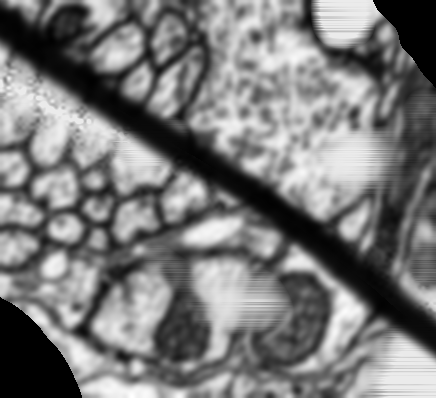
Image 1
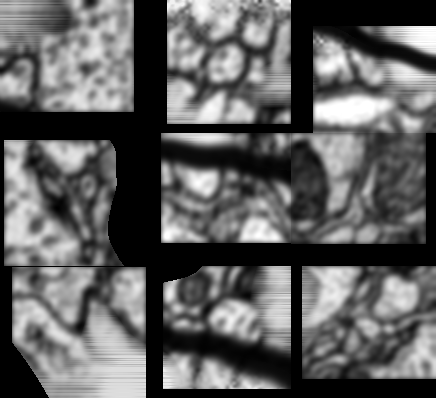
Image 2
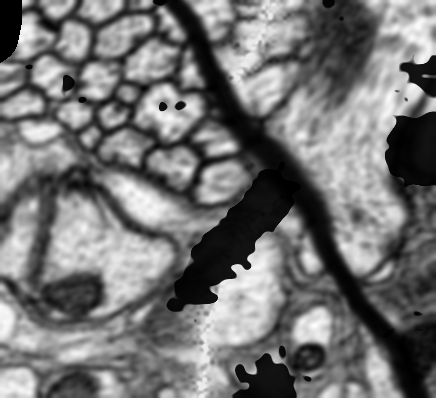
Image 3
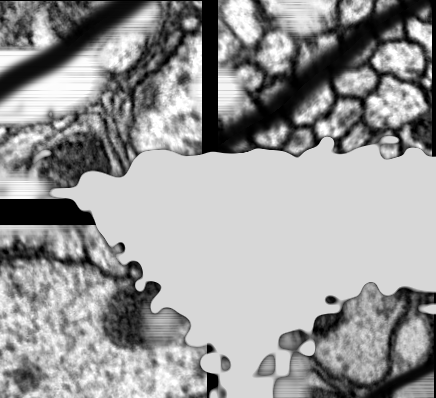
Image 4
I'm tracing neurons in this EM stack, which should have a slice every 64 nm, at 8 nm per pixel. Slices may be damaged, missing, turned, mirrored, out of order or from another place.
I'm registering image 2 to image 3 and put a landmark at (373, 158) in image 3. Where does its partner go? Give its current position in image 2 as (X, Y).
(22, 191)

